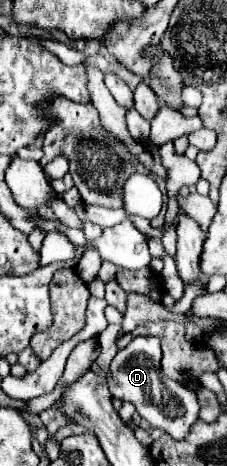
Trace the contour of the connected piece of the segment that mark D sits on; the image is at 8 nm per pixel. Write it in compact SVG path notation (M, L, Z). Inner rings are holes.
M150 336L134 338L124 350L118 350L118 354L114 356L108 370L108 386L114 398L122 402L132 402L136 406L136 412L154 428L160 428L168 432L172 438L182 440L188 434L190 426L198 420L200 404L194 392L164 376L160 368L160 358L160 340Z

